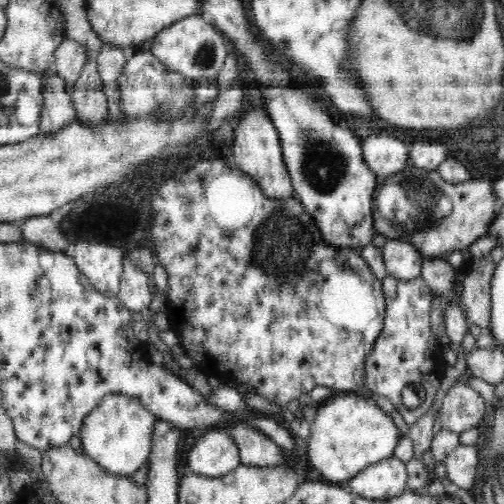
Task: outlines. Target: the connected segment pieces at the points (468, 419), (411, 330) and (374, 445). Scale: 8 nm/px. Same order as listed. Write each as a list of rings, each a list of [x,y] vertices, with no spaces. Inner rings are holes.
[[[456,382],[444,396],[439,410],[439,421],[434,433],[441,428],[464,432],[464,429],[481,426],[484,418],[484,398],[465,382]]]
[[[387,274],[381,285],[386,301],[384,324],[371,353],[365,356],[364,388],[388,398],[395,410],[401,413],[404,422],[412,426],[432,408],[442,380],[432,356],[436,338],[432,336],[430,327],[430,301],[434,294],[421,277],[404,281]],[[414,382],[425,387],[426,401],[419,408],[408,409],[402,404],[401,390]]]
[[[334,393],[324,406],[317,407],[317,411],[311,422],[307,455],[326,482],[332,480],[346,484],[367,466],[392,456],[398,439],[402,437],[390,414],[376,406],[372,399]]]

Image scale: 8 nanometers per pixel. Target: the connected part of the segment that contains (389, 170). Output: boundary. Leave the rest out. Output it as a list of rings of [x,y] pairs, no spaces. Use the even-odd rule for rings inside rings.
[[[386,132],[368,136],[362,144],[364,161],[378,180],[402,172],[408,163],[411,144],[402,142],[400,138],[388,136]]]

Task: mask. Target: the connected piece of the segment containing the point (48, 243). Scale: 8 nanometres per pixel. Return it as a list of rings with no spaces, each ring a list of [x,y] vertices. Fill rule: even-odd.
[[[52,215],[31,216],[21,223],[25,242],[48,249],[49,252],[64,252],[68,248],[62,230],[50,220]]]

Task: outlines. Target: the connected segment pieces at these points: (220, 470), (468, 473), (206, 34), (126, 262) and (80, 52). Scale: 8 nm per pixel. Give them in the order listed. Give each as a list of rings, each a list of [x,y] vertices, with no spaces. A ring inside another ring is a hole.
[[[226,428],[207,429],[186,456],[187,472],[210,478],[224,476],[241,463],[239,448]]]
[[[460,443],[445,458],[447,477],[460,488],[470,489],[478,470],[478,448]]]
[[[195,13],[173,22],[156,34],[148,45],[148,50],[152,51],[152,54],[164,63],[164,66],[194,80],[194,82],[202,78],[216,77],[228,56],[223,33],[201,13]]]
[[[125,250],[122,263],[123,273],[117,297],[126,308],[142,312],[148,309],[152,300],[148,275],[134,265],[133,259]]]
[[[65,36],[56,49],[55,57],[54,68],[56,74],[64,79],[71,88],[84,70],[86,62],[88,62],[86,47],[76,39]]]

